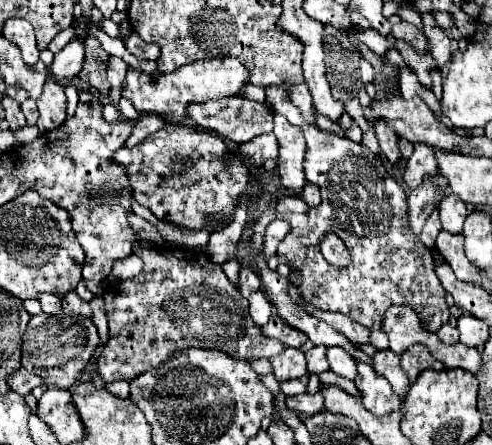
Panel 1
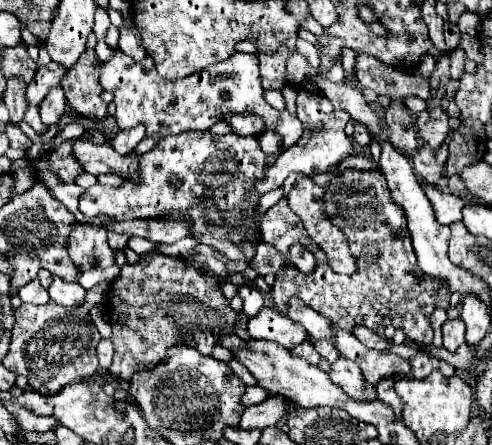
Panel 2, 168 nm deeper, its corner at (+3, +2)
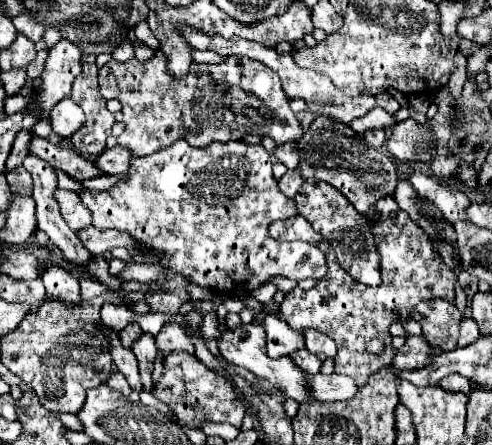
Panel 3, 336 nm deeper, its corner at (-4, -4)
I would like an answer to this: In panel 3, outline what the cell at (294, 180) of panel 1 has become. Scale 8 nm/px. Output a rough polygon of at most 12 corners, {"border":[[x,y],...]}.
{"border":[[163,54],[111,60],[99,92],[123,104],[119,144],[147,156],[303,126],[279,76],[229,56],[179,82]]}

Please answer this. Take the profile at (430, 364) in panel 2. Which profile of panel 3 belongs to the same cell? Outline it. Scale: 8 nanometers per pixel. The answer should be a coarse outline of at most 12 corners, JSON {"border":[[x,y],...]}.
{"border":[[451,374],[439,382],[449,392],[471,392],[471,382],[459,374]]}

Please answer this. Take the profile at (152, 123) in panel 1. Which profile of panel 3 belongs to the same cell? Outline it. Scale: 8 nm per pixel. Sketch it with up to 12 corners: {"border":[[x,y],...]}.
{"border":[[125,146],[107,148],[97,166],[107,176],[125,174],[133,154]]}

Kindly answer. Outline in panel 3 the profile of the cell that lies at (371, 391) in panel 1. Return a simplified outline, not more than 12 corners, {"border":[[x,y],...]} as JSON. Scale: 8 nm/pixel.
{"border":[[315,374],[319,402],[351,400],[359,388],[351,376]]}

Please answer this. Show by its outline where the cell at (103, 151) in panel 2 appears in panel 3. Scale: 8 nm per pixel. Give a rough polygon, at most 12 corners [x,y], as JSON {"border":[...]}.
{"border":[[31,138],[29,154],[77,180],[101,174],[73,148]]}

